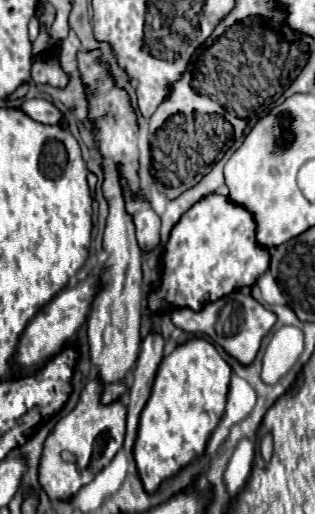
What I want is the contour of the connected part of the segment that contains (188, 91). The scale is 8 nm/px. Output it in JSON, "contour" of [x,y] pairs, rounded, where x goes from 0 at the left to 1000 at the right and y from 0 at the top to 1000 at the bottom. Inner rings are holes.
{"contour":[[[603,123],[597,128],[584,152],[571,160],[559,160],[533,198],[514,198],[508,210],[489,218],[489,226],[473,233],[473,251],[489,261],[508,251],[527,233],[546,226],[546,222],[610,222],[610,218],[692,218],[705,222],[705,210],[692,198],[673,198],[673,195],[648,195],[635,183],[622,183],[603,167],[610,150],[619,136],[619,123]]]}

